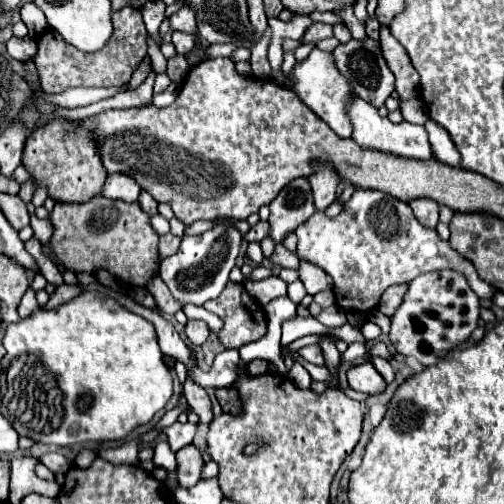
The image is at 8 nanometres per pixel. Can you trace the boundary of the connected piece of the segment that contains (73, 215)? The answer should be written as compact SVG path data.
M94 197L88 203L56 203L50 213L50 221L52 221L54 233L50 241L42 245L42 253L46 257L54 255L58 263L64 265L66 271L94 273L100 267L136 287L146 287L148 281L158 275L158 259L160 259L158 233L150 225L150 215L146 215L138 203L122 203L106 197Z

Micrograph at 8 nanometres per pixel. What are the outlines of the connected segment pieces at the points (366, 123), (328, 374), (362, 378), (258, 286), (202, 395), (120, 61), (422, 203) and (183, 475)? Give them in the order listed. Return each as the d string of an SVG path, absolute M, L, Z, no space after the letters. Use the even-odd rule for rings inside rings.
M354 99L354 103L350 105L350 119L354 123L352 139L362 143L362 147L376 147L378 151L390 151L394 155L408 157L408 159L422 159L422 161L432 159L428 135L426 135L426 129L422 125L412 125L406 121L396 125L388 117L380 117L378 109L370 107L370 103L366 103L362 99Z
M302 359L302 365L308 369L308 373L312 375L312 379L316 379L316 381L328 381L328 379L332 379L332 371L326 367L326 365L312 365L312 363L308 363L308 361L304 361Z
M370 361L348 369L348 383L354 391L366 393L366 395L378 395L386 389L386 381Z
M266 277L262 281L244 281L244 289L260 303L268 305L272 299L286 295L286 283L280 277Z
M190 377L184 383L184 397L190 405L190 409L198 415L200 423L209 424L210 419L213 419L213 410L210 398L200 385L196 385Z
M124 7L122 11L114 11L112 23L114 23L114 33L106 43L106 47L102 47L98 53L78 51L76 47L66 43L54 29L44 31L36 39L38 55L34 59L42 89L46 93L62 93L70 87L126 85L134 73L134 67L146 55L146 27L142 23L140 9L134 9L134 7Z
M412 199L412 201L408 201L408 205L412 207L416 219L422 225L426 225L430 229L436 227L436 223L438 223L438 203L434 199Z
M194 445L182 447L176 453L176 461L178 461L178 469L176 469L176 477L180 487L194 487L200 481L200 471L202 471L202 453L200 449L196 449Z

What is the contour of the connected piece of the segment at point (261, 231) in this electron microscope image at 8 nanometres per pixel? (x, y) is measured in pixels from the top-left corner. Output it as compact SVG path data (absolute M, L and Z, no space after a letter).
M258 221L254 227L250 227L250 231L246 235L242 235L242 239L248 243L262 241L264 237L268 237L268 223L266 221Z

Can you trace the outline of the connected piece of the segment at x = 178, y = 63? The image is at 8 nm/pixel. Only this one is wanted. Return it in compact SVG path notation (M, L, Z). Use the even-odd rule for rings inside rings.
M176 55L176 57L168 59L168 65L166 65L166 75L168 75L174 83L182 81L182 79L188 75L188 63L186 63L186 57Z

